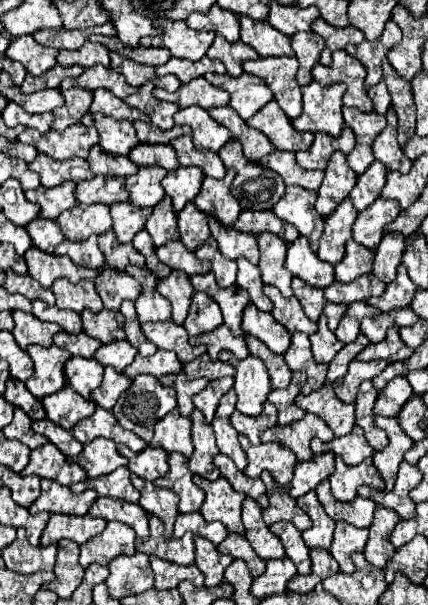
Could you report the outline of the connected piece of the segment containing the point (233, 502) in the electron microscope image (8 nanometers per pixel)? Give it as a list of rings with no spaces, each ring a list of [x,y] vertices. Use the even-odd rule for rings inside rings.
[[[194,476],[192,478],[196,486],[200,486],[206,492],[206,500],[200,508],[202,516],[212,522],[212,520],[220,520],[226,524],[226,528],[230,532],[236,532],[240,536],[244,536],[244,526],[240,520],[240,506],[242,500],[246,496],[242,496],[240,492],[236,492],[228,480],[224,480],[222,476],[214,482],[208,482],[202,476]]]

